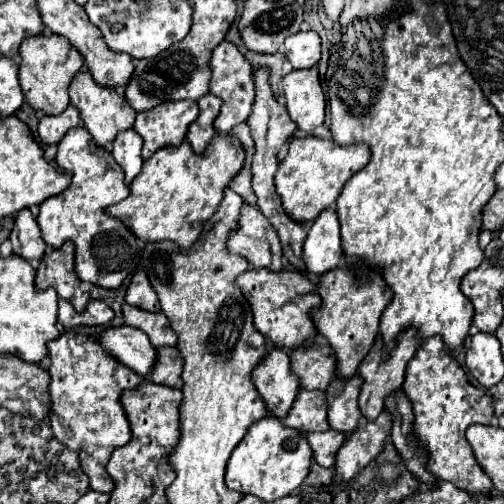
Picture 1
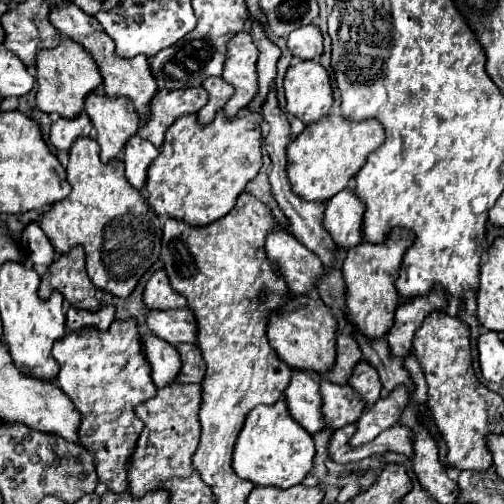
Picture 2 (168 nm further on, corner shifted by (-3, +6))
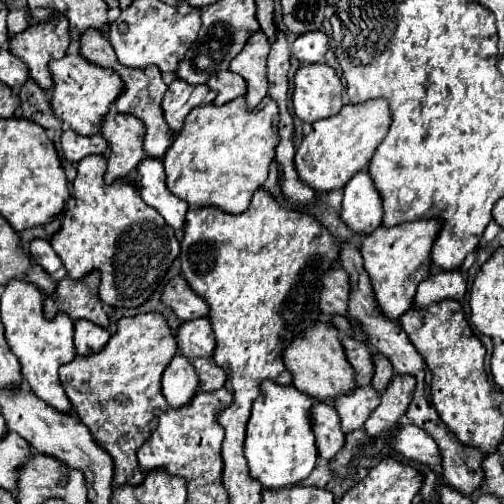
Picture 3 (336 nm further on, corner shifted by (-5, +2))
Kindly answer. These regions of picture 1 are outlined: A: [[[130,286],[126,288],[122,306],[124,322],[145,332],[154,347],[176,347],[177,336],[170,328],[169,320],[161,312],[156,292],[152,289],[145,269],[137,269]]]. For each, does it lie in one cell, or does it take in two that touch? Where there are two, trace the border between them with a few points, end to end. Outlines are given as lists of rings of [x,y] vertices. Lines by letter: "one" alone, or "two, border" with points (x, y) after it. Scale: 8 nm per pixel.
A: two, border (125, 303), (148, 311), (160, 312)

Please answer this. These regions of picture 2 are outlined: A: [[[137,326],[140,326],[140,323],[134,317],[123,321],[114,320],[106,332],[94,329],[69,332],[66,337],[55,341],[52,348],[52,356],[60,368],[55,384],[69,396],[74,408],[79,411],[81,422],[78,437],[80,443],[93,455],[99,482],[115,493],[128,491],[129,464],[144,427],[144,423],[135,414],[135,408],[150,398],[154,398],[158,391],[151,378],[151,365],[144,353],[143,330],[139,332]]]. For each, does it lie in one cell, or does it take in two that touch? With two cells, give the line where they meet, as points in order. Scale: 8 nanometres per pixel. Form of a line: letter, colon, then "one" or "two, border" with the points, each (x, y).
A: one

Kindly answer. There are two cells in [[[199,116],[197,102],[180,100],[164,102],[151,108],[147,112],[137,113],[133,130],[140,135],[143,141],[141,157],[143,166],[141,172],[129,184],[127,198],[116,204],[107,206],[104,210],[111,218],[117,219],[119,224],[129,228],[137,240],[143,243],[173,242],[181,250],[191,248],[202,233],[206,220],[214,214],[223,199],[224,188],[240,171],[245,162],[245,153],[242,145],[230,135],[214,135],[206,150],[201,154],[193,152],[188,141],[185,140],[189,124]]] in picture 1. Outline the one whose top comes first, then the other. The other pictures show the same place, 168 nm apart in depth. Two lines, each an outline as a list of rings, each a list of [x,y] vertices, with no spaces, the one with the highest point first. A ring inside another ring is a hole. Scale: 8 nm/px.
[[[188,99],[164,102],[147,112],[137,113],[133,130],[143,141],[142,161],[148,161],[162,148],[180,146],[189,124],[198,116],[197,102]]]
[[[214,135],[201,154],[194,153],[184,139],[180,146],[157,150],[148,161],[143,161],[141,172],[129,184],[127,198],[107,206],[104,213],[124,224],[143,243],[169,241],[186,250],[200,237],[204,223],[223,199],[224,188],[229,187],[244,162],[242,145],[230,135]]]

